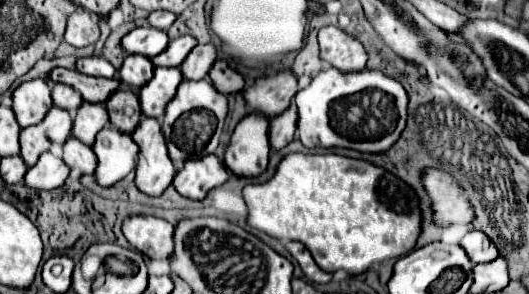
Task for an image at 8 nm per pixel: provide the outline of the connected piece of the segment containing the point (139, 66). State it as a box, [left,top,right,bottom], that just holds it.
[117,55,153,87]

